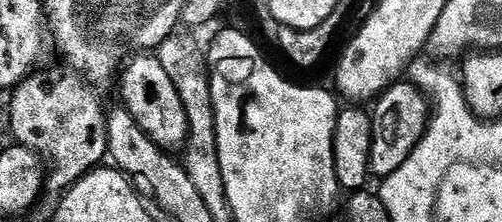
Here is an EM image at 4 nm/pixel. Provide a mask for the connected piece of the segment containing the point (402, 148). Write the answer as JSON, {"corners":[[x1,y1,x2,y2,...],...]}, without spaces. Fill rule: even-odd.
{"corners":[[391,84,373,102,372,136,370,138,371,174,385,175,405,162,413,151,414,144,422,137,422,132,428,129,428,97,421,88,412,85]]}

